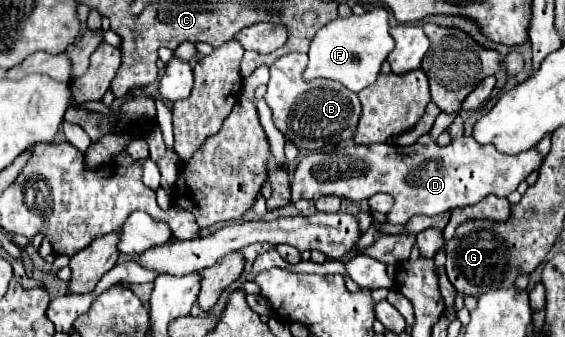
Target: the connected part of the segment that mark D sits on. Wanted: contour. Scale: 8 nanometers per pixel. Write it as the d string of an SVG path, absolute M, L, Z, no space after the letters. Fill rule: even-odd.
M422 135L410 147L396 147L388 143L356 145L344 141L332 153L306 155L294 173L292 203L298 199L318 199L320 195L338 195L352 201L368 199L376 193L394 195L394 207L388 213L388 225L402 225L412 215L438 215L456 207L480 203L486 195L494 193L506 197L532 173L538 171L546 157L536 149L526 153L506 155L494 145L478 145L474 137L458 137L446 147L438 147L430 135Z

